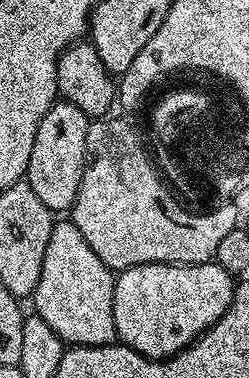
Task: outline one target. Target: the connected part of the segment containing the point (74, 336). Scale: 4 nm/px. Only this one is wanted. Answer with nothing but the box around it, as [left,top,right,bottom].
[32,220,118,347]

